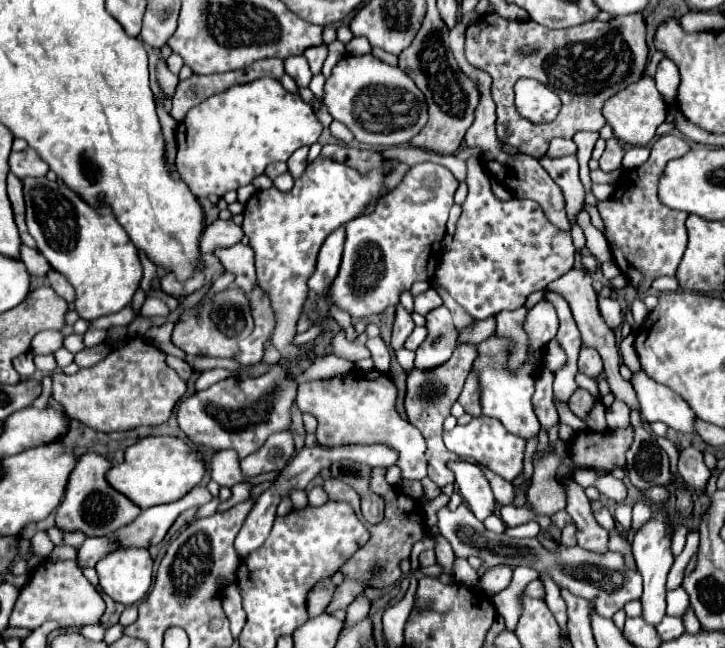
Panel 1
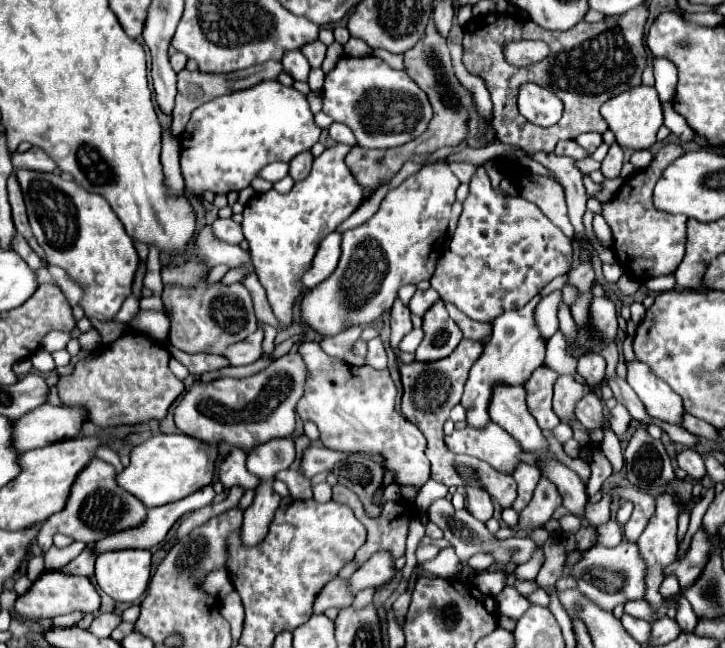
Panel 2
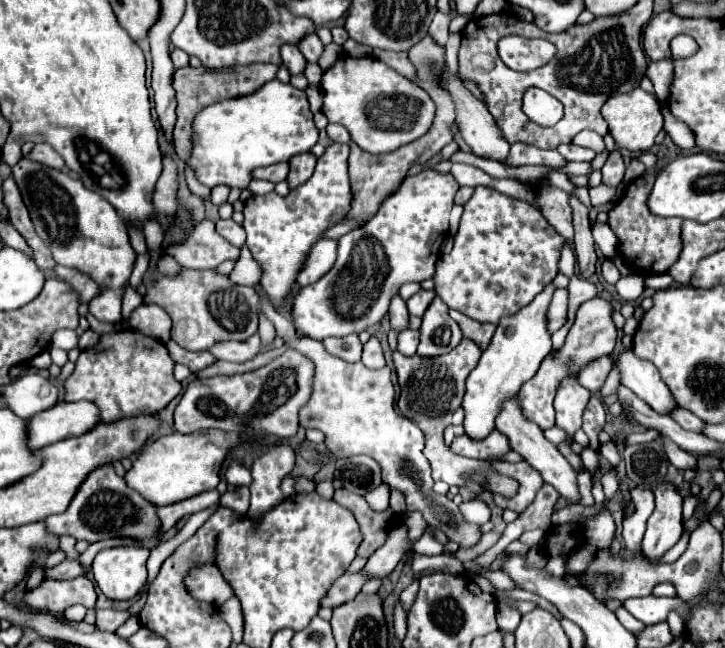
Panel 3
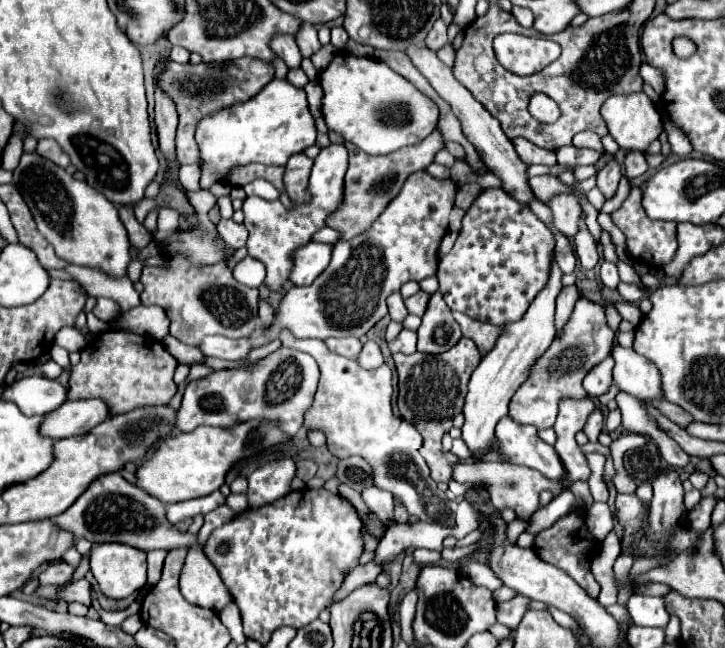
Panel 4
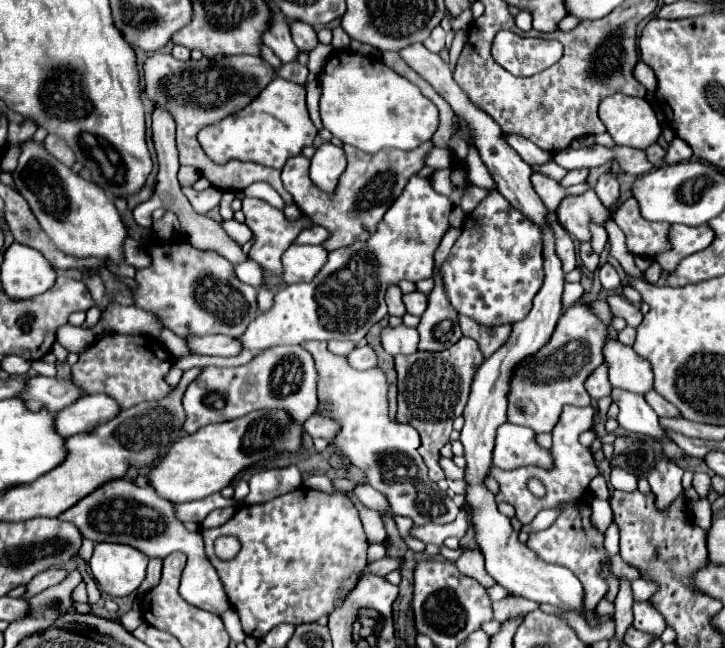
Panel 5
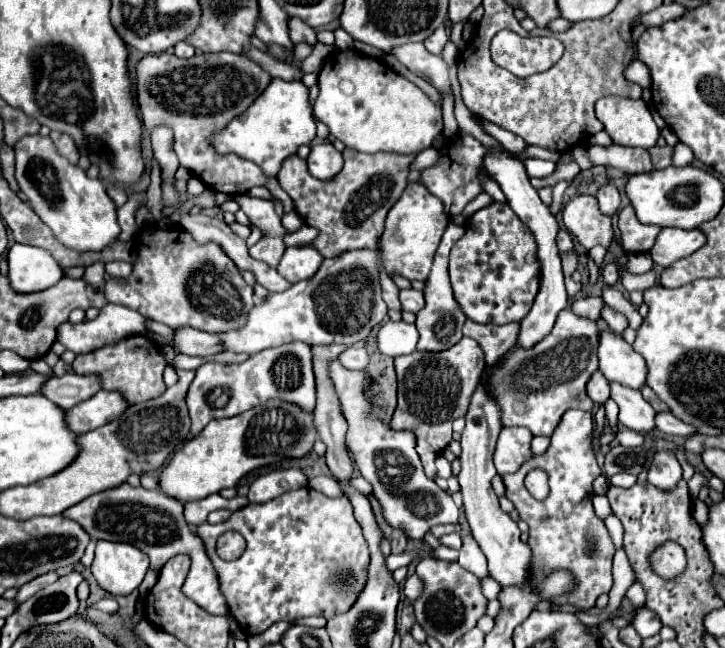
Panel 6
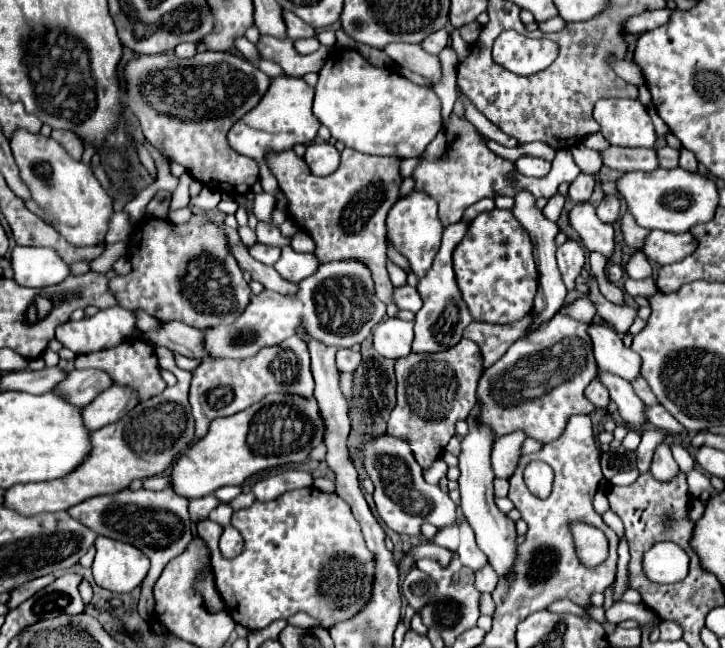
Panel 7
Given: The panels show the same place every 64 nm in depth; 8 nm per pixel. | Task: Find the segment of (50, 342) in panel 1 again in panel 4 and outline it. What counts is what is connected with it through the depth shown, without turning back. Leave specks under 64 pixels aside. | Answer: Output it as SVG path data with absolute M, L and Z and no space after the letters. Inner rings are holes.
M64 326L64 328L56 334L54 342L56 342L58 346L66 348L68 352L80 352L80 350L88 344L84 332L78 330L78 328L74 328L74 326Z

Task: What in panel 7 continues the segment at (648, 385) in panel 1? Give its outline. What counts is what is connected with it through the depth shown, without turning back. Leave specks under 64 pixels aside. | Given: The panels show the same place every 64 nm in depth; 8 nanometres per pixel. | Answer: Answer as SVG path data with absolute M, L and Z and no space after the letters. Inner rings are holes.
M590 322L588 334L600 370L608 370L626 380L640 374L640 356L622 344L622 336L614 328L608 324Z

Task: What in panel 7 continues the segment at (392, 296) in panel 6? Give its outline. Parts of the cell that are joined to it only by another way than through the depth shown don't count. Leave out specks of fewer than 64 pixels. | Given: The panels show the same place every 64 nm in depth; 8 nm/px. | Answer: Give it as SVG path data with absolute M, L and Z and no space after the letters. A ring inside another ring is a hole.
M344 148L340 168L324 178L314 176L306 160L296 156L294 150L270 152L266 160L288 200L290 218L314 240L318 262L358 260L366 264L376 286L376 296L384 304L390 304L394 286L386 272L386 216L398 200L398 188L402 184L398 174L400 160L392 156L368 156Z

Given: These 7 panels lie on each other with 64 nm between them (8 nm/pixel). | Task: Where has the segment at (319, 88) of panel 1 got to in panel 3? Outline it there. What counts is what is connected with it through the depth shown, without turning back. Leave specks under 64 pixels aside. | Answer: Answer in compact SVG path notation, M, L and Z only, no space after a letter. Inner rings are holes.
M307 62L306 68L304 70L304 74L310 84L316 86L320 85L323 71L320 68L320 66L318 66L318 64Z

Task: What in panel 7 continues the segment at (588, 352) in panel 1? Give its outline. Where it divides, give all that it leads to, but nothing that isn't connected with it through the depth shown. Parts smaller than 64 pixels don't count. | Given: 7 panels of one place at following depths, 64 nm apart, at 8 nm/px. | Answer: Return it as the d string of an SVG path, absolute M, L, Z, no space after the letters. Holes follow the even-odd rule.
M598 378L590 382L590 386L586 388L584 396L586 396L586 398L588 398L588 400L598 408L598 410L606 410L606 408L608 408L608 404L610 404L608 390L598 382Z

